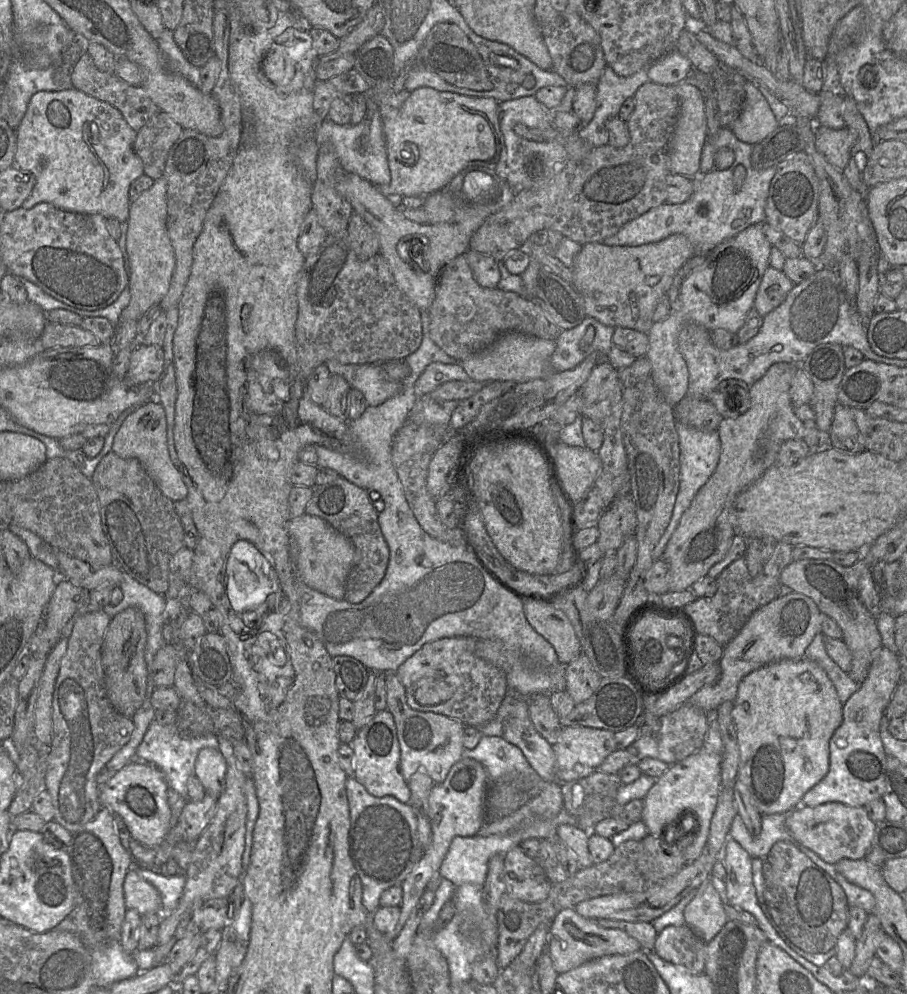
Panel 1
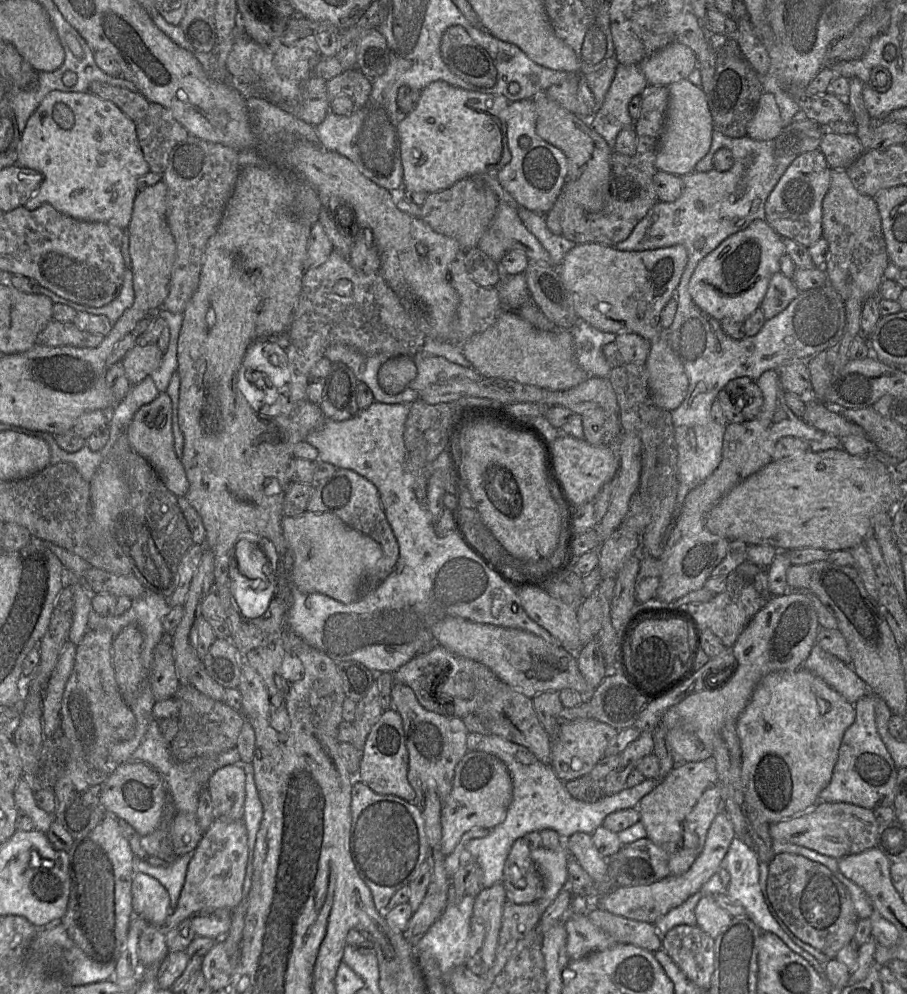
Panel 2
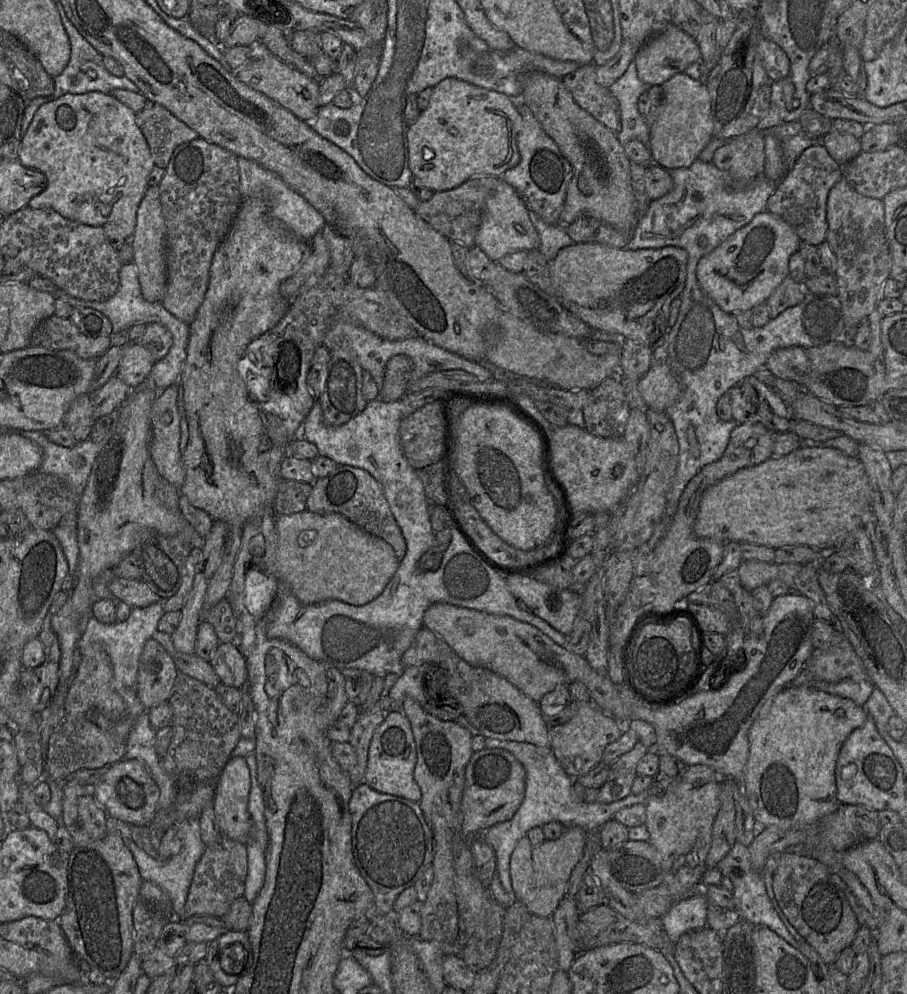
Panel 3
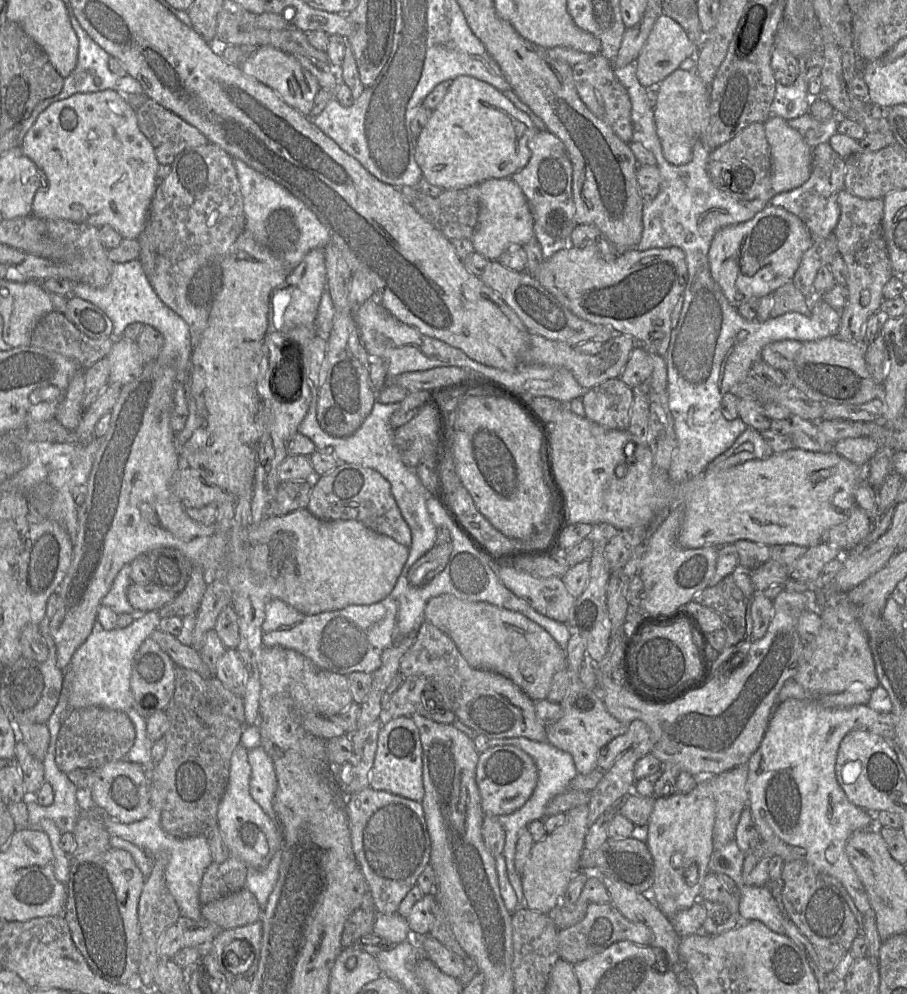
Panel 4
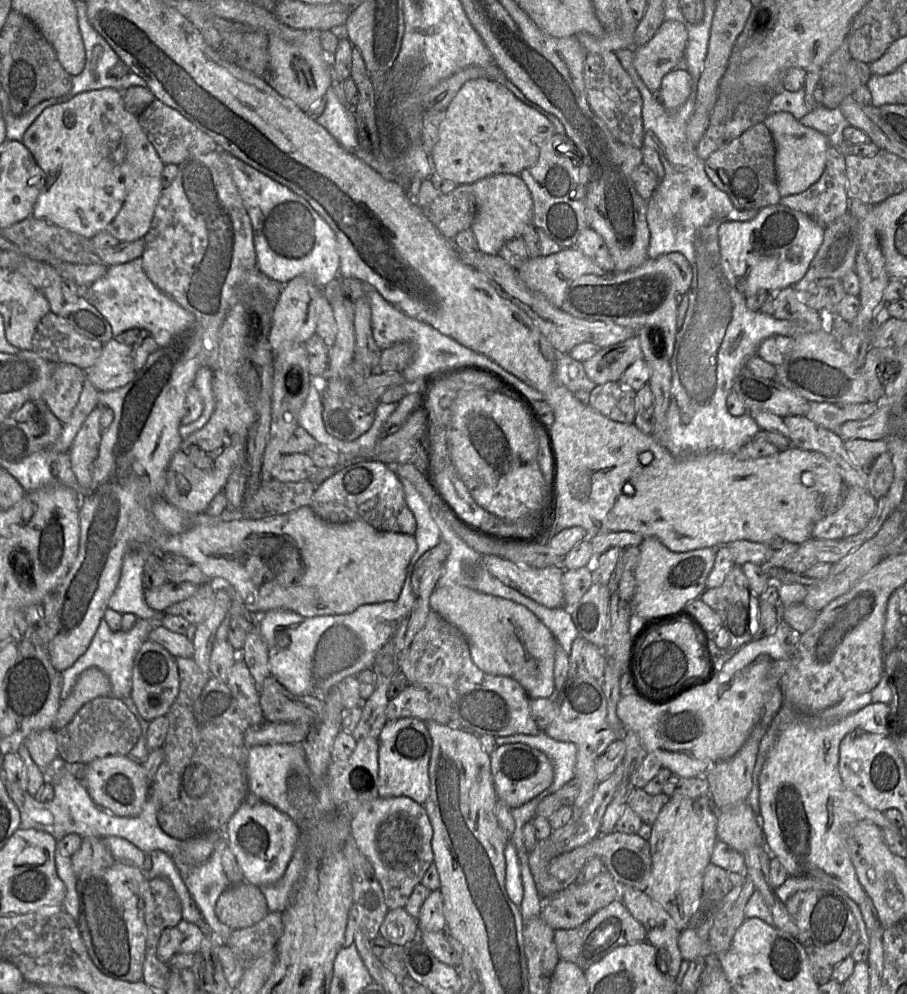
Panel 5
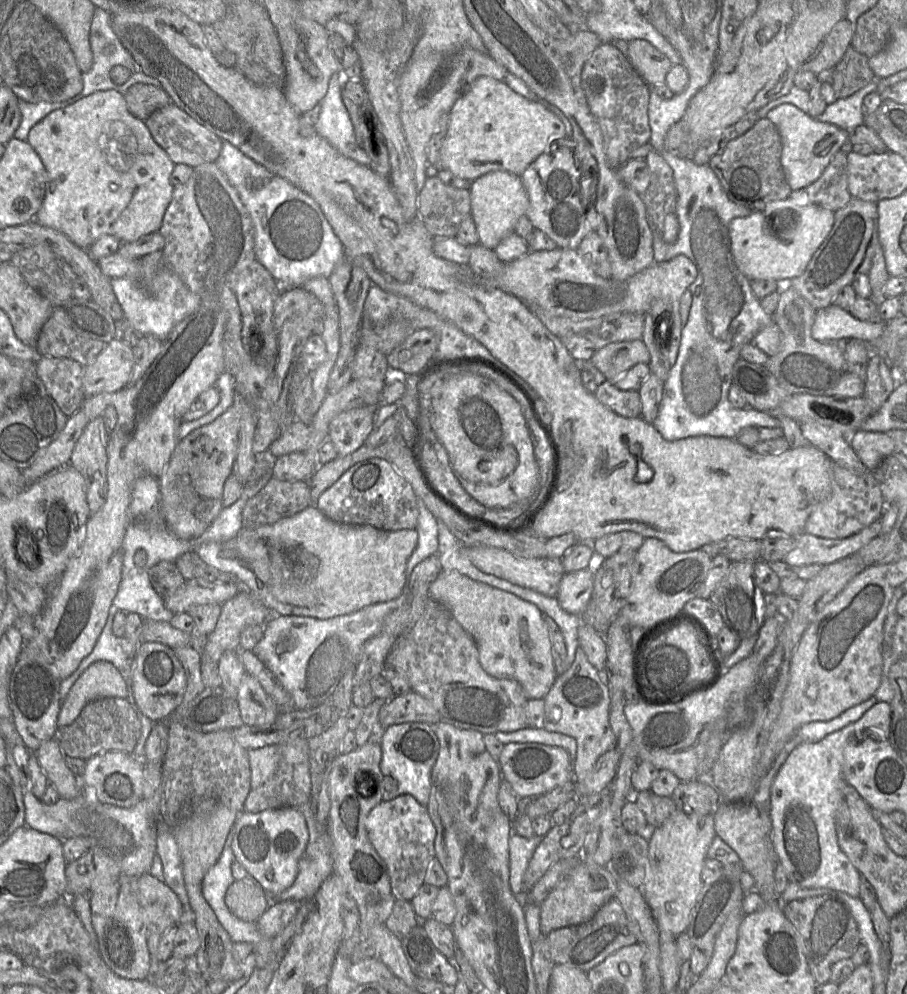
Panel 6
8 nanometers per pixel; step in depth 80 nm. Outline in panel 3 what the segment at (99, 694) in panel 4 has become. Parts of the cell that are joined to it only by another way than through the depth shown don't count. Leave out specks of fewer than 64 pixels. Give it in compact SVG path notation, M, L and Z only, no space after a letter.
M156 602L145 608L132 608L129 618L122 622L104 624L94 616L90 616L87 627L77 644L80 655L81 649L90 644L98 643L104 647L112 663L114 689L126 705L126 715L134 721L140 714L147 712L140 703L135 689L139 658L146 641L157 631L158 622L164 614L162 602Z

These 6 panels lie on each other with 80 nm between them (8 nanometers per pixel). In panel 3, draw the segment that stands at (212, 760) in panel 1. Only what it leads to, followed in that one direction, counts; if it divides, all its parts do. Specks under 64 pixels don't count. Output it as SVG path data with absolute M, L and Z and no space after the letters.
M231 757L220 774L213 800L223 835L245 845L253 826L248 811L250 785L250 771L245 758Z

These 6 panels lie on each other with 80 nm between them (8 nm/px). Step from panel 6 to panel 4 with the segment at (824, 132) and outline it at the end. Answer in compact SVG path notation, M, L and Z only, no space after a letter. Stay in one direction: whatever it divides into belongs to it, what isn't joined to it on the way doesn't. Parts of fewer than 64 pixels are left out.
M771 116L764 126L771 150L774 192L779 194L800 187L811 174L812 147L782 117Z

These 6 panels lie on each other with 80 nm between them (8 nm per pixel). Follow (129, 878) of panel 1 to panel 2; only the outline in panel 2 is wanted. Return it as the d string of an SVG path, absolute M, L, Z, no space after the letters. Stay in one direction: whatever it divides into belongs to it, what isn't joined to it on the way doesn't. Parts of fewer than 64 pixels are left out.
M135 873L131 887L134 914L161 927L172 912L170 897L164 886L143 873Z

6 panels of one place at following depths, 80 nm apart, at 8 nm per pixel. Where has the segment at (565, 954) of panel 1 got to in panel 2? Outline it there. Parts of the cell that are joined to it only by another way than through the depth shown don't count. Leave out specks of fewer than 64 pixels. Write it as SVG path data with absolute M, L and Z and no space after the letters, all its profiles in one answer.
M569 913L563 921L567 931L566 948L570 961L581 959L593 952L605 950L619 944L595 926L585 913Z

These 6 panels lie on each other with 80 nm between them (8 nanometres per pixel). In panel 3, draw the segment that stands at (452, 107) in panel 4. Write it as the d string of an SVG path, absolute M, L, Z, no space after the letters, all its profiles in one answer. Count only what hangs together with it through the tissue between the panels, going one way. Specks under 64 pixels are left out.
M457 78L443 79L433 87L428 106L407 132L412 184L439 192L454 189L475 177L502 177L520 161L516 137L521 128L521 115L509 96Z

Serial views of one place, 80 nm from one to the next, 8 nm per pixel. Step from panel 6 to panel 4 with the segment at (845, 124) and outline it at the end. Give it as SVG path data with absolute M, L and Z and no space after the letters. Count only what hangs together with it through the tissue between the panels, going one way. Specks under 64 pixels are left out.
M836 111L835 115L824 121L817 121L808 113L798 118L787 120L788 125L797 130L812 148L829 141L837 133L839 119Z

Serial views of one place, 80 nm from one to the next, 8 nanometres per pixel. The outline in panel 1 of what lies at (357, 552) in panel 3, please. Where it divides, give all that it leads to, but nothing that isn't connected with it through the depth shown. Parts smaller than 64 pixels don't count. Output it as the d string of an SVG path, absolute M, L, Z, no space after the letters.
M309 514L288 521L289 536L297 543L295 572L307 586L336 600L342 600L346 591L346 580L353 565L354 547L343 534L322 518Z

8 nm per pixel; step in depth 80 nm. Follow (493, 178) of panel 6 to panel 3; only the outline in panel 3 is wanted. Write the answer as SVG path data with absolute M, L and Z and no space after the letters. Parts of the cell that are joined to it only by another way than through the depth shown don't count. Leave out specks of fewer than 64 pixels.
M501 180L496 189L487 196L482 222L475 236L475 246L495 263L499 263L505 255L513 252L539 249L540 238L531 223L528 212L517 191Z

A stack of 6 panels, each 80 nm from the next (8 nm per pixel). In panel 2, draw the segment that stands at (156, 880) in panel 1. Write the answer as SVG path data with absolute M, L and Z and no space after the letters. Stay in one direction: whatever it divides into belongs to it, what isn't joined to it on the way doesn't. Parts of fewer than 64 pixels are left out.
M194 851L178 856L167 867L151 866L147 862L134 856L132 861L135 873L143 873L159 881L167 890L170 897L170 907L174 910L177 906L181 891L183 889L187 869L193 857Z

